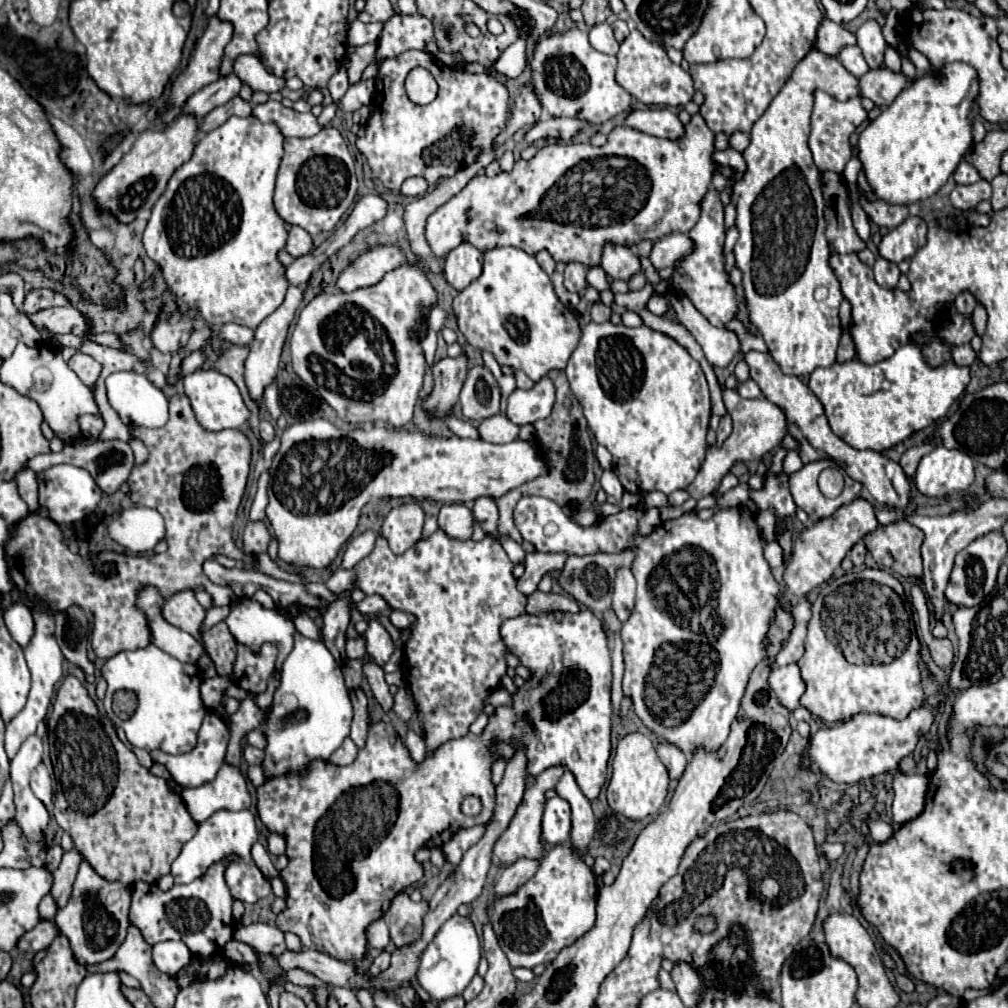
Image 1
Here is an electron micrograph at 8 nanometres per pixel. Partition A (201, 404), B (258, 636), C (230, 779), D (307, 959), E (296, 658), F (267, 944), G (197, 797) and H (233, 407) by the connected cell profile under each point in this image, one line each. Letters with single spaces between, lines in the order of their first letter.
A H
B
C G
D
E
F

